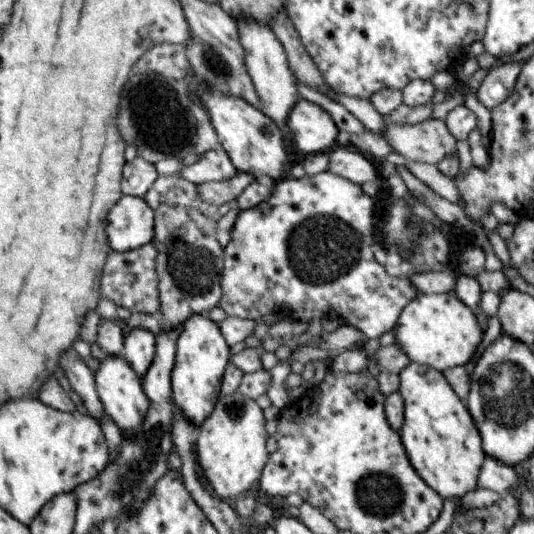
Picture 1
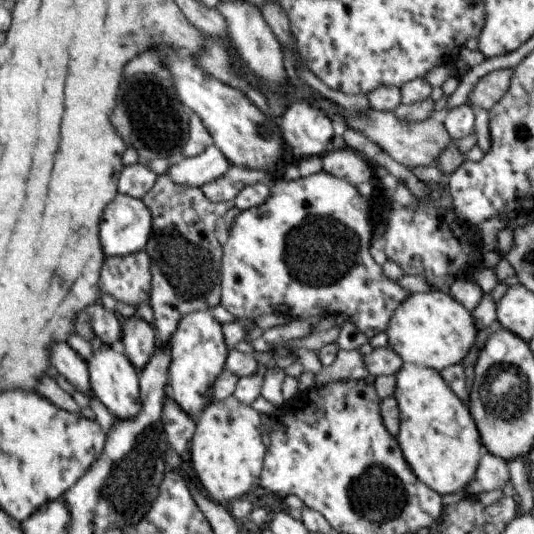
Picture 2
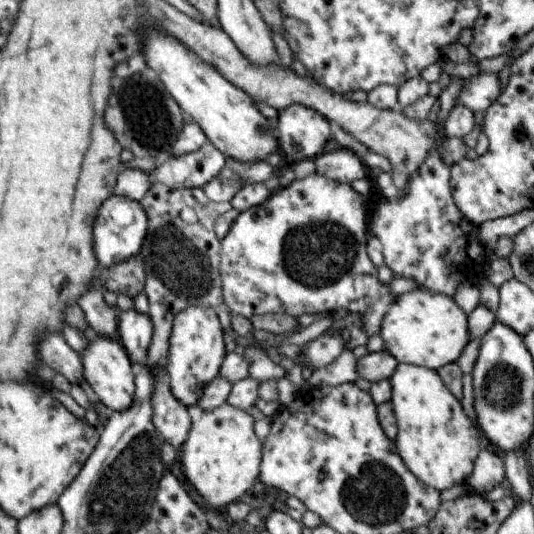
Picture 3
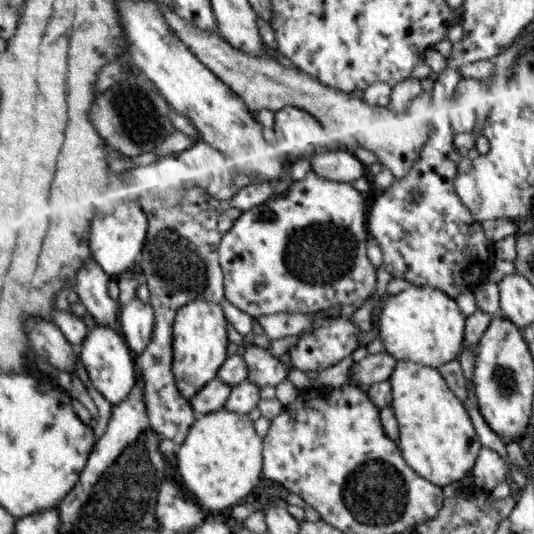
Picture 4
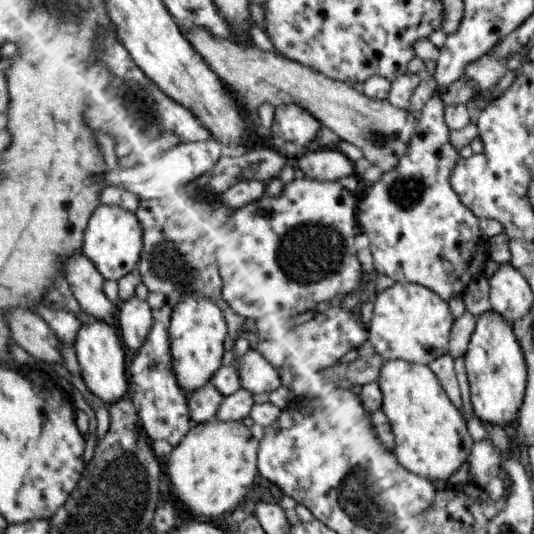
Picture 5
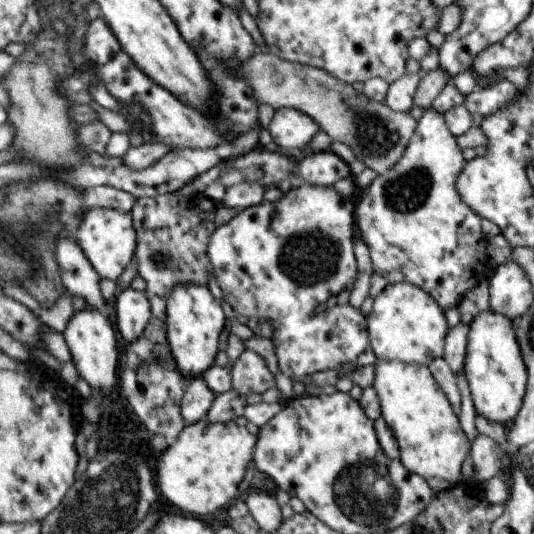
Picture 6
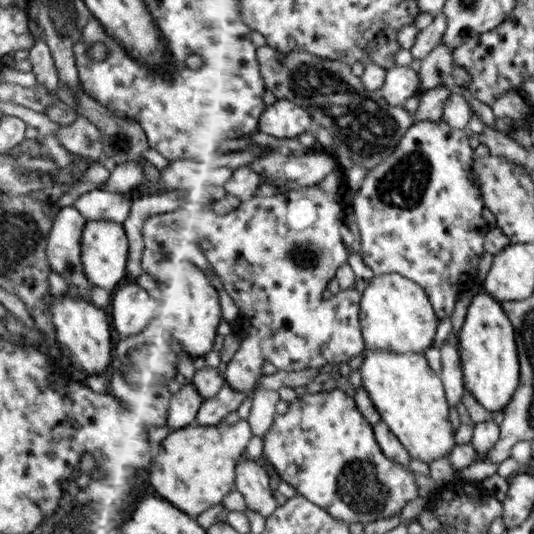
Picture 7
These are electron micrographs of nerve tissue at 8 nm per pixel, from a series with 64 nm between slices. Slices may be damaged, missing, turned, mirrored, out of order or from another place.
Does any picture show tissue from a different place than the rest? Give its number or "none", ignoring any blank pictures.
none

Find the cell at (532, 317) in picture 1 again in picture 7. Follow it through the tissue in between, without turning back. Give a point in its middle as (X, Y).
(514, 274)

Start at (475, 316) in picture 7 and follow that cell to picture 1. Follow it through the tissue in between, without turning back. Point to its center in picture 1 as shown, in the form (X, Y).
(508, 394)

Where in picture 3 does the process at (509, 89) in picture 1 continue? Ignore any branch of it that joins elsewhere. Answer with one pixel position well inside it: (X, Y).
(479, 94)

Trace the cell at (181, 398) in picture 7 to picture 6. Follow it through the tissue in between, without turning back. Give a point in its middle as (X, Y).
(196, 402)

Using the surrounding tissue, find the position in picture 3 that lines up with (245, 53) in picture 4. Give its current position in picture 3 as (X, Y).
(249, 52)

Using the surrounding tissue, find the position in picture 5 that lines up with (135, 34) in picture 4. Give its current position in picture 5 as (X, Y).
(137, 30)

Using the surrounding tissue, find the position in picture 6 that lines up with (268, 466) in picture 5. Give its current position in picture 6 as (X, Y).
(266, 463)

